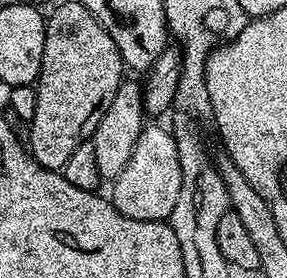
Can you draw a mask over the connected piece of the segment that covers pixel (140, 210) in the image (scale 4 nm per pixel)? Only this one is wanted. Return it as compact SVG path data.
M144 126L137 145L126 163L125 169L113 181L115 187L109 192L109 198L121 214L137 221L170 220L173 205L181 194L181 157L177 153L174 134L163 127Z

